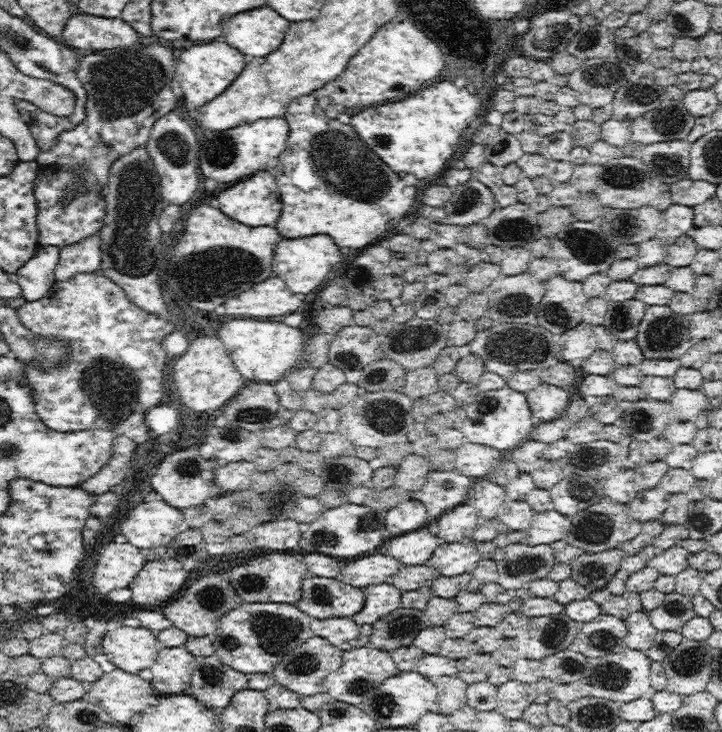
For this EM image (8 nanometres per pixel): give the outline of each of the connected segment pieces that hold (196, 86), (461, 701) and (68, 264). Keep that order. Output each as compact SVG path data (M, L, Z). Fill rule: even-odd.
M214 40L212 44L200 44L200 46L192 46L186 48L182 52L182 56L177 56L178 62L174 64L174 79L178 81L182 90L184 100L189 100L197 107L206 104L208 100L212 100L214 96L222 94L230 82L242 72L242 68L246 66L244 56L228 46L226 42L217 42Z
M455 676L432 677L437 688L438 712L451 715L467 706L466 689L468 684Z
M98 233L83 238L80 242L59 247L59 261L54 274L56 281L63 281L74 273L94 272L101 267L100 235Z

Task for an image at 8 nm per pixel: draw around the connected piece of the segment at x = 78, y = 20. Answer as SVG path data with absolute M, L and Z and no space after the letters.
M79 12L66 20L62 42L69 47L101 52L104 49L127 48L143 39L122 17L106 18Z

